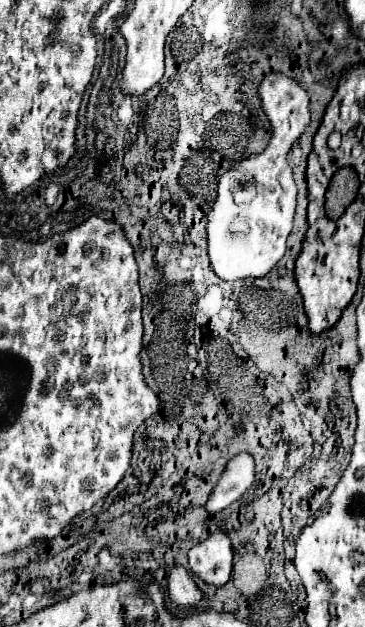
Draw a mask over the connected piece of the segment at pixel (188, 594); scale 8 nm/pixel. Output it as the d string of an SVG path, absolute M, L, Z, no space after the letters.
M176 567L176 569L170 571L170 575L168 575L168 591L170 591L172 603L176 607L180 607L180 609L188 609L190 605L194 605L194 603L198 603L202 599L202 593L196 587L194 579L182 567Z

